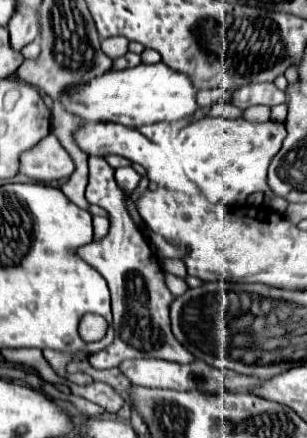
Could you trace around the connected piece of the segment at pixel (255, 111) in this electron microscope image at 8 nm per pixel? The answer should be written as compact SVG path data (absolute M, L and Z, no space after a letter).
M253 106L243 110L243 118L251 122L267 122L269 120L269 108L267 106Z

